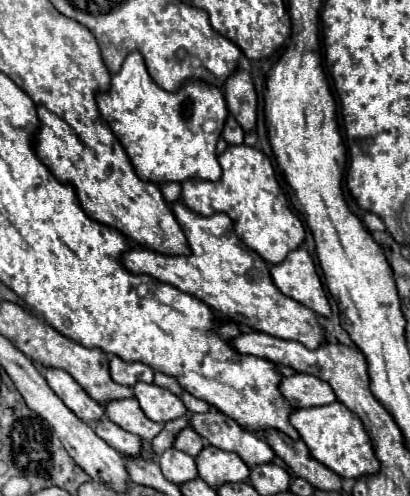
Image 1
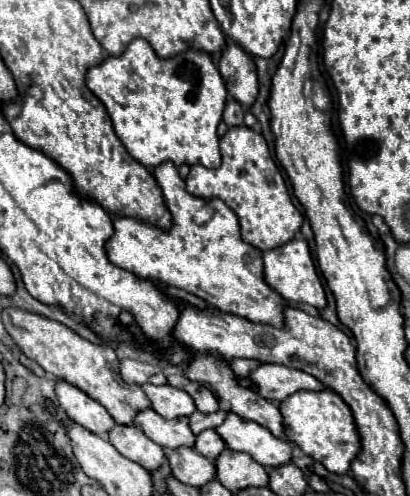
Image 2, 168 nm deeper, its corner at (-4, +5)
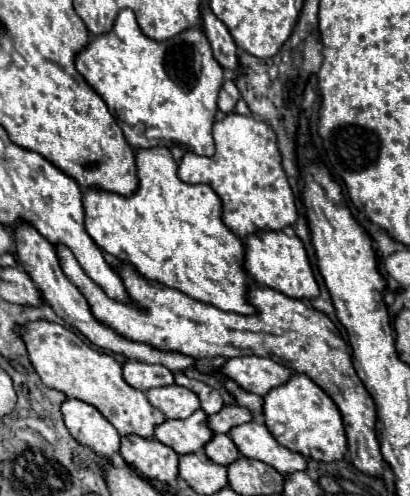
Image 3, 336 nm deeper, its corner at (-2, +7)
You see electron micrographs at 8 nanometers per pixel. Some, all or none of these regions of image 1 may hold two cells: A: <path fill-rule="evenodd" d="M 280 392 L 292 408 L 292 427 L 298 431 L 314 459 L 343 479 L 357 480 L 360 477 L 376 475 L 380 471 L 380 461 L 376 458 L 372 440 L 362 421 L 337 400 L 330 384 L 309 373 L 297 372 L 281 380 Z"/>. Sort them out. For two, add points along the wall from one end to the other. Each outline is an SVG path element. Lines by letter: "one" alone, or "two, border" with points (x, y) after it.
A: two, border (337, 400), (319, 406), (295, 407), (292, 409)

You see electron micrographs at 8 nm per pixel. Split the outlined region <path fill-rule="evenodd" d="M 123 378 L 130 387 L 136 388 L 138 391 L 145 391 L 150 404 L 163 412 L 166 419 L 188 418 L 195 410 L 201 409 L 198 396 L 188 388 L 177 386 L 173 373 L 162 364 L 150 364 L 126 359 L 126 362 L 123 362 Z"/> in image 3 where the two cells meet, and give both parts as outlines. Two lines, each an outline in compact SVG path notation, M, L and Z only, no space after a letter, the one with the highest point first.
M127 360L123 362L123 378L127 384L138 391L175 384L173 373L162 364L150 364Z
M171 384L150 388L145 394L152 406L164 413L166 419L184 419L201 409L200 399L188 388Z

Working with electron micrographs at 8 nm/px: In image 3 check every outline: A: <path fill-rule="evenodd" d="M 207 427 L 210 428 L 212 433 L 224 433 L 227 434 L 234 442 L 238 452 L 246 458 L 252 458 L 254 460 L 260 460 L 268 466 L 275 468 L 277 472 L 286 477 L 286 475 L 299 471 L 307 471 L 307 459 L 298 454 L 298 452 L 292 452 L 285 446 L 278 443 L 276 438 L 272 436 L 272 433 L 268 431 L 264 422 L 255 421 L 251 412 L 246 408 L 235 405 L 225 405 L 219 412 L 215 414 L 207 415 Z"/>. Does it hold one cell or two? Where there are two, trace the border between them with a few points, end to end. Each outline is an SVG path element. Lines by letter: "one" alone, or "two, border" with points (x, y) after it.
A: two, border (253, 419), (234, 425), (227, 434)

